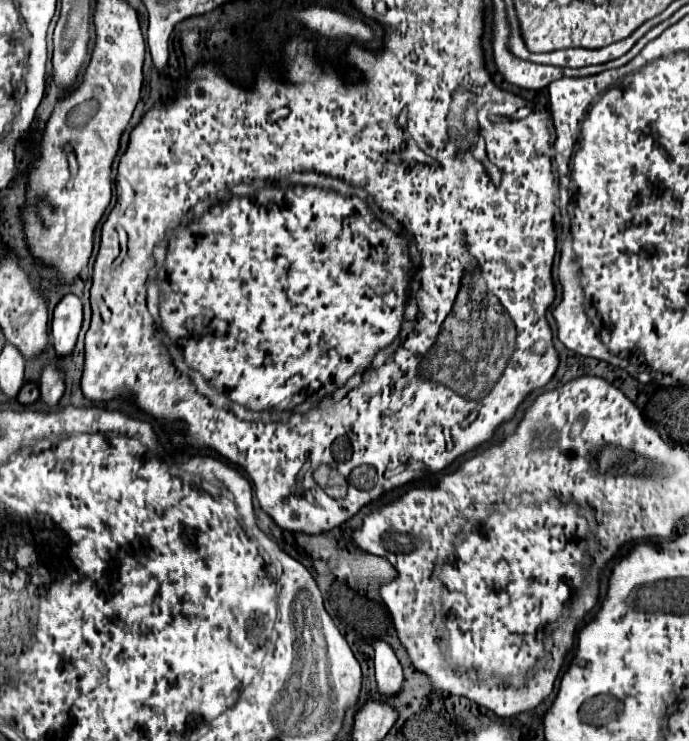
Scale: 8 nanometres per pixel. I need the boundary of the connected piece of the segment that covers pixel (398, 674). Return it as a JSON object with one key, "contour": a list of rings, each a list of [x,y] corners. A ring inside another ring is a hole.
{"contour":[[[377,638],[373,642],[375,648],[375,678],[377,678],[377,686],[383,698],[389,698],[393,694],[397,694],[401,690],[401,682],[403,682],[403,670],[401,664],[393,652],[393,648]]]}

